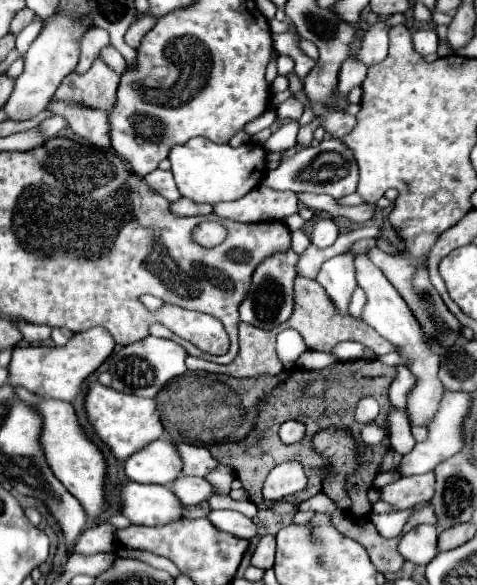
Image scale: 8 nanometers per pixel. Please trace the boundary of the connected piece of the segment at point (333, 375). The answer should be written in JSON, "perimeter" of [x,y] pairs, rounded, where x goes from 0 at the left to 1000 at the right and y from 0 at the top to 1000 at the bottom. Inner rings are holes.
{"perimeter":[[[740,615],[740,619],[706,619],[690,629],[677,629],[677,632],[618,632],[614,643],[606,650],[597,650],[593,656],[585,656],[568,677],[560,677],[556,687],[547,687],[547,704],[543,704],[543,721],[535,728],[535,735],[505,756],[493,756],[493,759],[447,759],[438,762],[442,776],[451,779],[455,790],[463,793],[476,793],[493,810],[497,817],[505,821],[509,834],[518,838],[522,851],[543,865],[543,868],[564,868],[568,858],[560,858],[547,844],[547,834],[551,834],[551,824],[560,817],[560,810],[581,797],[581,793],[593,793],[593,790],[606,790],[606,786],[623,786],[631,790],[639,800],[644,800],[644,817],[648,817],[648,831],[635,838],[635,841],[623,841],[614,844],[614,855],[644,855],[648,848],[673,841],[673,814],[669,807],[656,807],[660,800],[677,800],[686,797],[681,783],[669,779],[665,773],[652,769],[652,749],[660,738],[669,738],[673,732],[690,732],[690,728],[715,728],[715,732],[732,732],[740,735],[740,742],[748,745],[748,756],[757,759],[753,752],[753,735],[744,735],[744,728],[761,732],[761,725],[744,725],[740,718],[740,701],[748,694],[748,687],[757,684],[757,677],[782,677],[790,680],[795,694],[799,694],[799,708],[790,718],[807,718],[811,715],[811,704],[820,697],[816,684],[811,684],[811,667],[824,653],[824,646],[832,643],[832,629],[824,626],[811,626],[795,615]],[[660,646],[677,646],[686,650],[686,660],[673,674],[665,677],[648,677],[639,670],[639,656],[644,650],[660,650]],[[602,718],[631,718],[639,721],[644,728],[644,742],[639,742],[639,752],[631,752],[627,759],[614,759],[614,762],[597,762],[589,752],[585,752],[585,728]]]}

